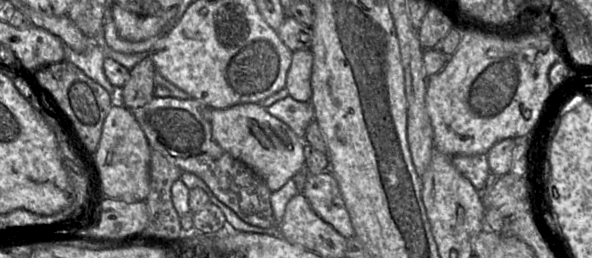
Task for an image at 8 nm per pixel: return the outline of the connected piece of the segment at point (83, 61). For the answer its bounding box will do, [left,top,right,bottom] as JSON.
[64,43,124,106]

